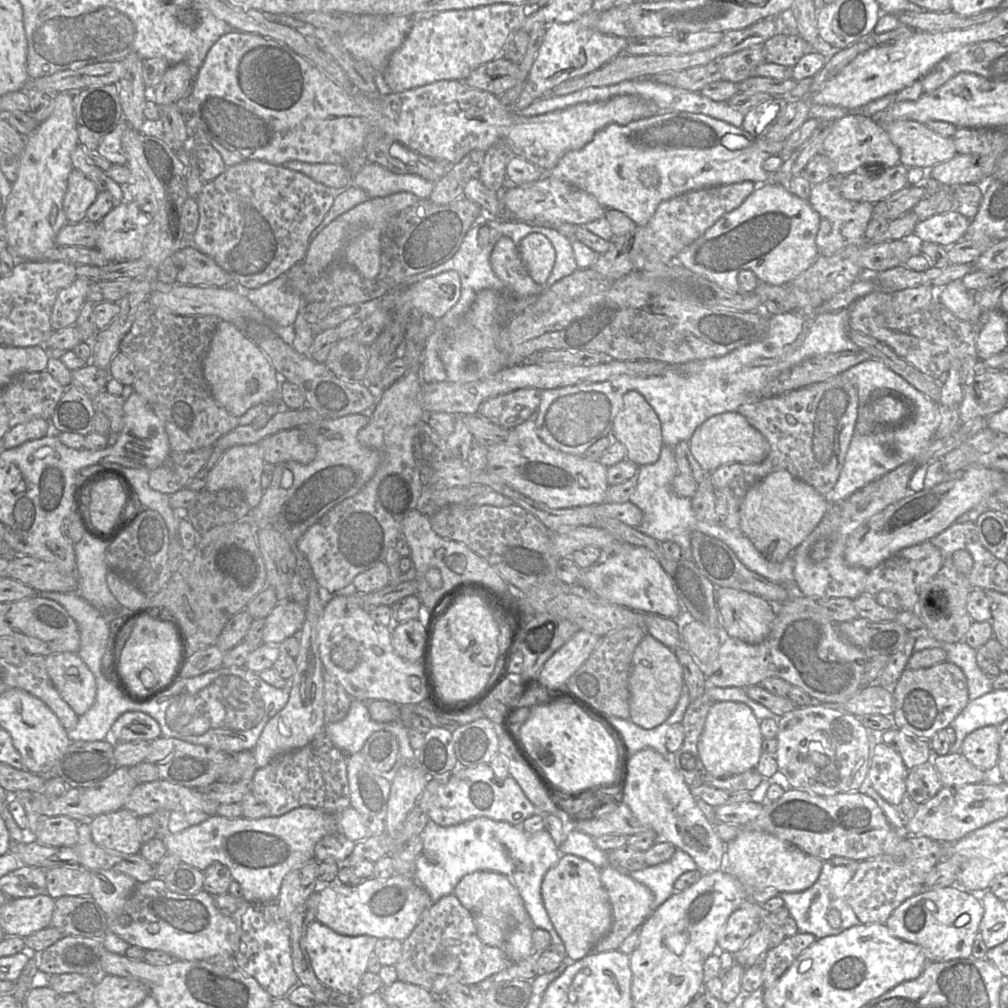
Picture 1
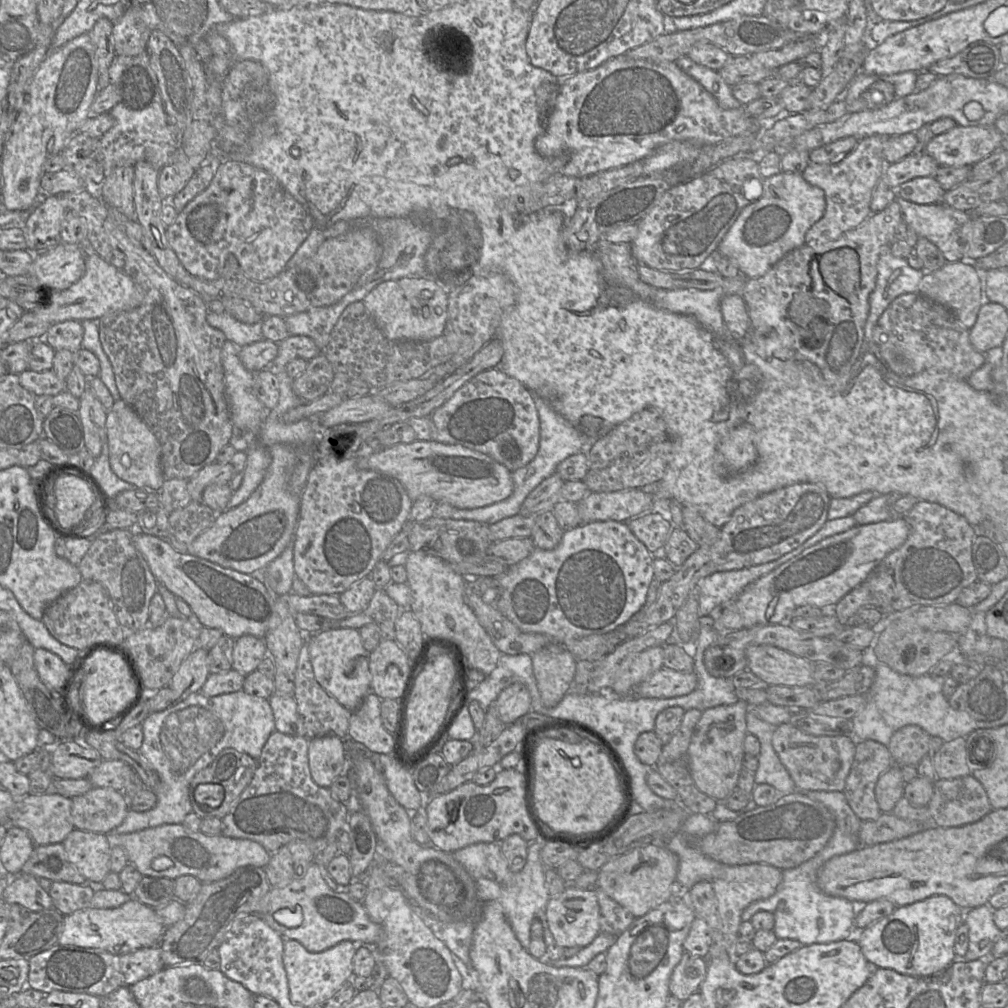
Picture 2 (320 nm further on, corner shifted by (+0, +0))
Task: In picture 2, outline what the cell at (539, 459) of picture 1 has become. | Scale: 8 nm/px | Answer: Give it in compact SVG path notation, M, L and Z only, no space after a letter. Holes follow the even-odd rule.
M434 440L399 443L381 448L357 459L360 469L391 476L404 486L414 502L422 495L446 502L458 509L488 506L508 498L514 489L512 472L481 452L462 445Z

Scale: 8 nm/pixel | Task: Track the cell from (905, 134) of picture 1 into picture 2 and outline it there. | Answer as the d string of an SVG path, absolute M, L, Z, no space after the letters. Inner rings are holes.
M955 126L935 135L926 153L939 166L973 166L1002 147L1004 136L995 126Z

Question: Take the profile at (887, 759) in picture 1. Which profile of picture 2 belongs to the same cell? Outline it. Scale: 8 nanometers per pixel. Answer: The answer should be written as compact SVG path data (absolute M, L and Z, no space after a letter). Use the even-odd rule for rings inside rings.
M874 740L858 741L850 772L846 778L843 793L855 815L861 820L876 820L882 811L875 797L875 786L880 777L893 763L887 746Z

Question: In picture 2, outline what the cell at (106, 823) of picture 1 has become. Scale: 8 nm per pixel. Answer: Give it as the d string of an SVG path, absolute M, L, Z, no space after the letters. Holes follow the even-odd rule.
M74 829L62 842L68 861L92 883L101 883L110 872L108 835Z

